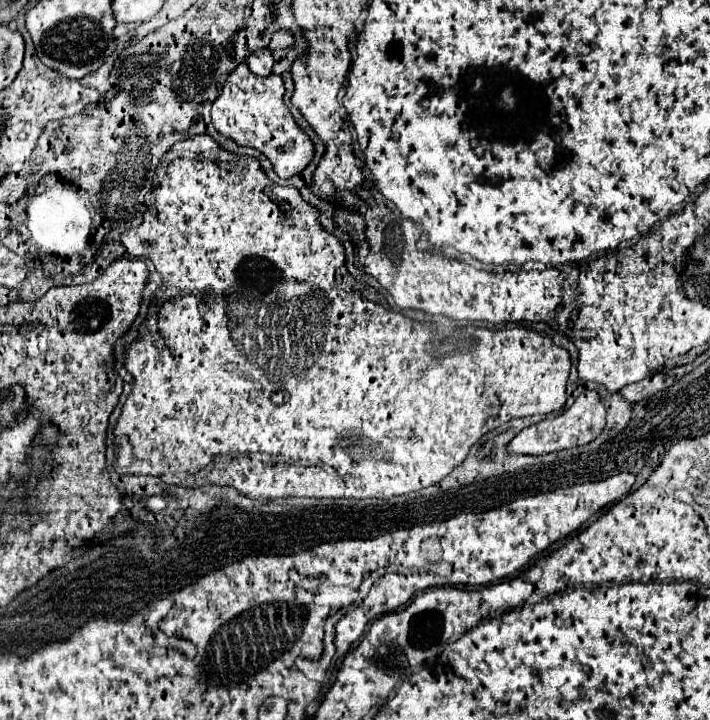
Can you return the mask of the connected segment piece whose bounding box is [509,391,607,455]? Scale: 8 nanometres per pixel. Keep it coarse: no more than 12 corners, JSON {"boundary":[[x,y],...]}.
{"boundary":[[597,391],[555,419],[523,429],[509,453],[545,455],[583,447],[605,427]]}

